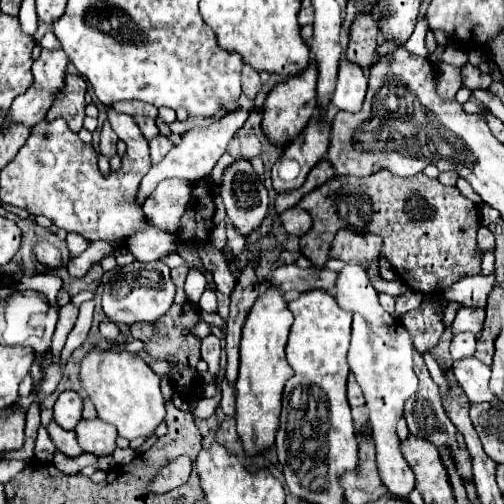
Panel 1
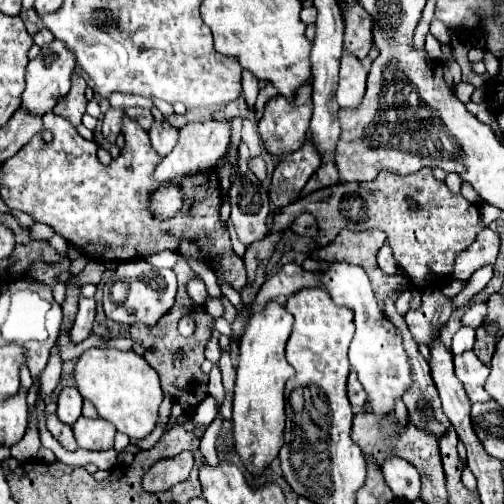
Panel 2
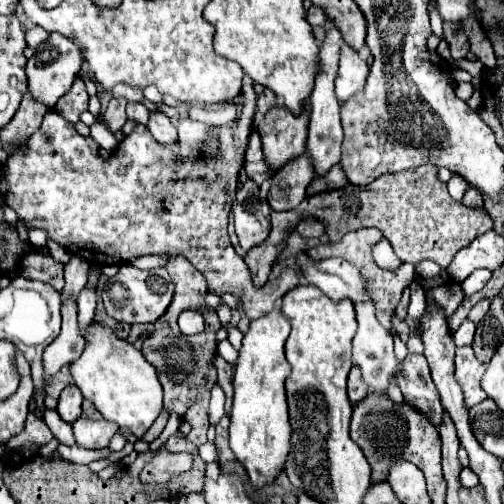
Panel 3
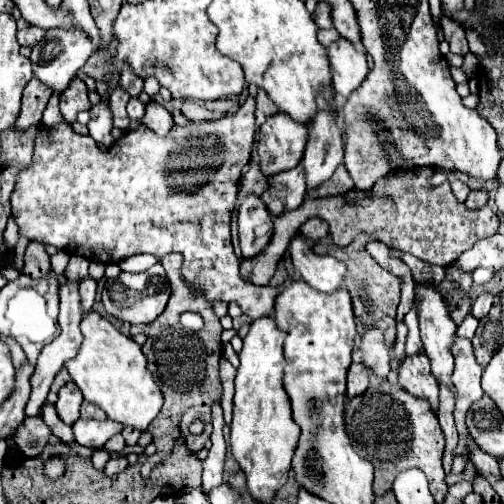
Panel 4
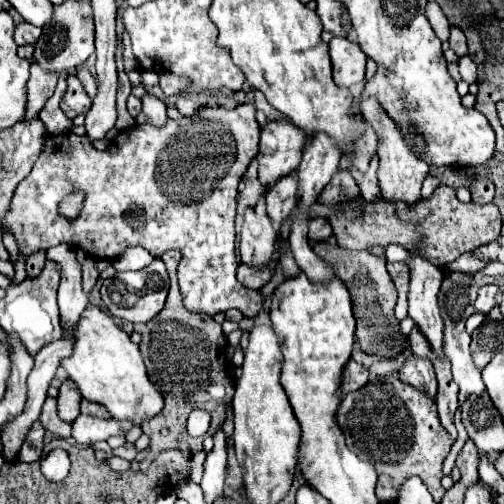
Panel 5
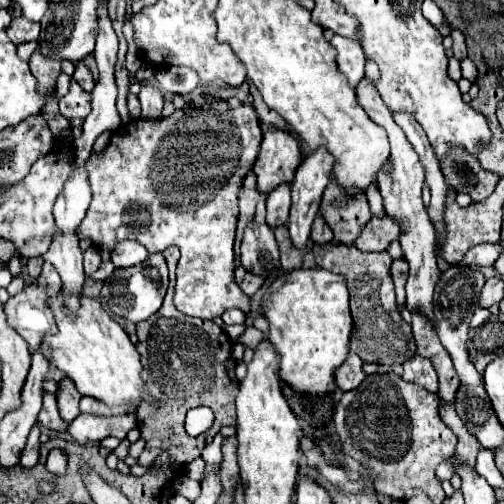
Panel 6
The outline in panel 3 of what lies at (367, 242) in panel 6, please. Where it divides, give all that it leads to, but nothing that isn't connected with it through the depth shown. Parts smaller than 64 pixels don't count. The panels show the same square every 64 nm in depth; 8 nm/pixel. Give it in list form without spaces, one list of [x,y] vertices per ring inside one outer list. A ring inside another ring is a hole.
[[[424,164],[406,172],[382,174],[376,182],[364,188],[356,184],[346,184],[344,188],[332,192],[320,192],[308,196],[292,210],[272,212],[270,236],[264,240],[264,244],[250,248],[244,256],[254,286],[266,284],[274,258],[280,254],[288,234],[296,228],[296,224],[304,216],[318,218],[324,224],[330,242],[340,240],[346,232],[374,226],[382,230],[384,238],[390,240],[396,256],[402,262],[418,266],[422,260],[432,260],[440,268],[448,268],[458,250],[466,248],[476,236],[492,230],[492,218],[484,208],[468,208],[460,200],[454,200],[448,194],[446,184],[438,180],[436,172],[438,172],[436,166]]]

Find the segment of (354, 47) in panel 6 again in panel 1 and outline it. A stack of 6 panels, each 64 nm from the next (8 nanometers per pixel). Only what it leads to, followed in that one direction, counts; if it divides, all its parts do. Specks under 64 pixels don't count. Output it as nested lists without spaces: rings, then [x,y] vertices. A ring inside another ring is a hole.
[[[342,60],[338,70],[336,92],[332,96],[334,108],[346,110],[346,112],[358,112],[366,96],[366,86],[368,86],[368,80],[364,76],[364,70],[360,70],[360,66],[348,60]]]

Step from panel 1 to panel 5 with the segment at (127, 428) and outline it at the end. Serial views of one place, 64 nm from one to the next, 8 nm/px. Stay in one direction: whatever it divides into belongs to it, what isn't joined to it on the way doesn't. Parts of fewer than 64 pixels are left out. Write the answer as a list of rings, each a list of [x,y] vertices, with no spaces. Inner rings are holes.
[[[88,304],[80,316],[74,354],[64,358],[60,366],[68,372],[86,400],[102,404],[116,420],[128,420],[136,426],[142,426],[144,420],[156,416],[164,406],[162,394],[148,380],[138,344],[134,344],[130,336],[122,332],[106,312],[92,304]]]

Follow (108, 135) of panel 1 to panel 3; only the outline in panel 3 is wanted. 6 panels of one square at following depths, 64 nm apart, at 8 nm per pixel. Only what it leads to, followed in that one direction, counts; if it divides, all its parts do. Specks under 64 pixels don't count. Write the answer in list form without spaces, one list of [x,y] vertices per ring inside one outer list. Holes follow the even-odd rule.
[[[110,100],[106,112],[102,114],[104,124],[108,126],[108,130],[112,134],[116,134],[124,126],[124,122],[126,122],[126,112],[124,110],[126,110],[126,100]]]

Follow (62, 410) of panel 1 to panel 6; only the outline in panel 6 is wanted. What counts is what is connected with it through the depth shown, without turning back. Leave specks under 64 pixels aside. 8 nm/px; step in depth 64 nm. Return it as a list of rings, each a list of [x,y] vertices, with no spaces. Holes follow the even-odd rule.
[[[64,378],[64,380],[58,384],[58,394],[56,394],[56,398],[58,398],[58,412],[60,412],[60,416],[70,424],[70,422],[80,414],[78,402],[80,402],[80,398],[82,398],[70,378]]]

